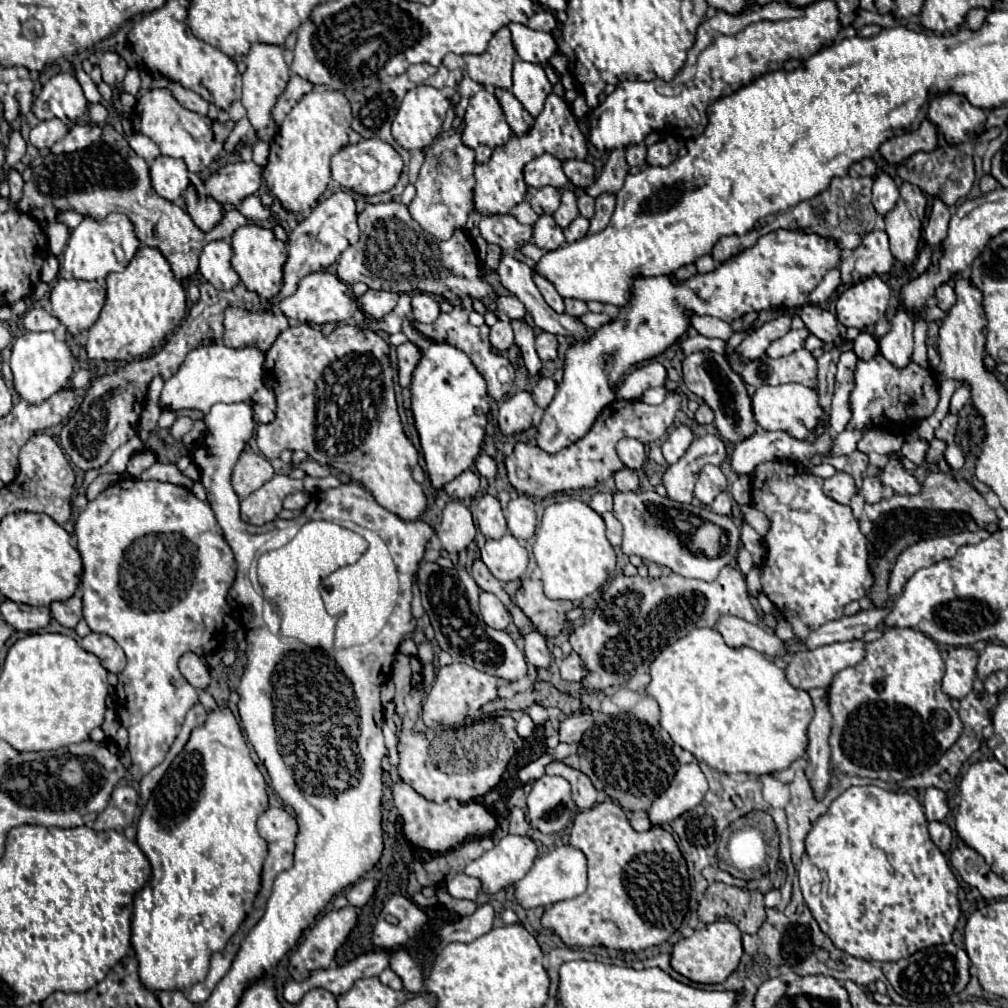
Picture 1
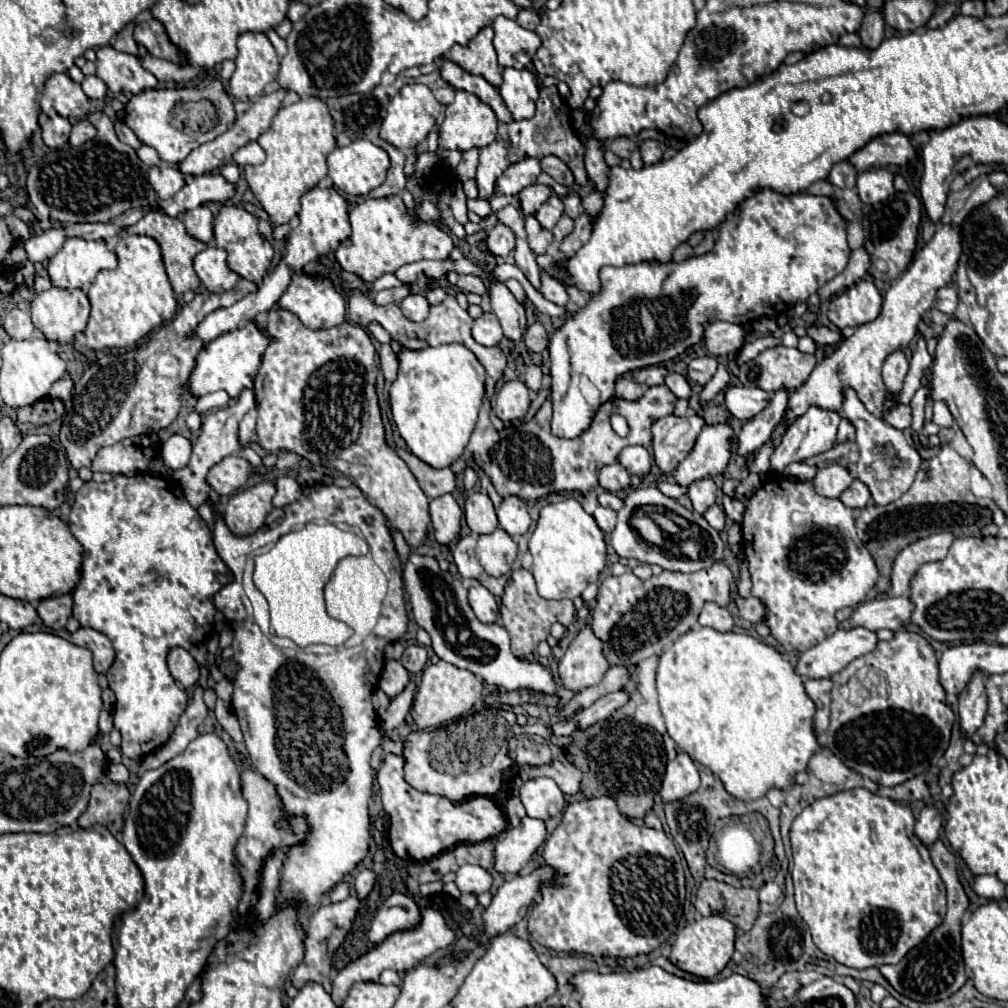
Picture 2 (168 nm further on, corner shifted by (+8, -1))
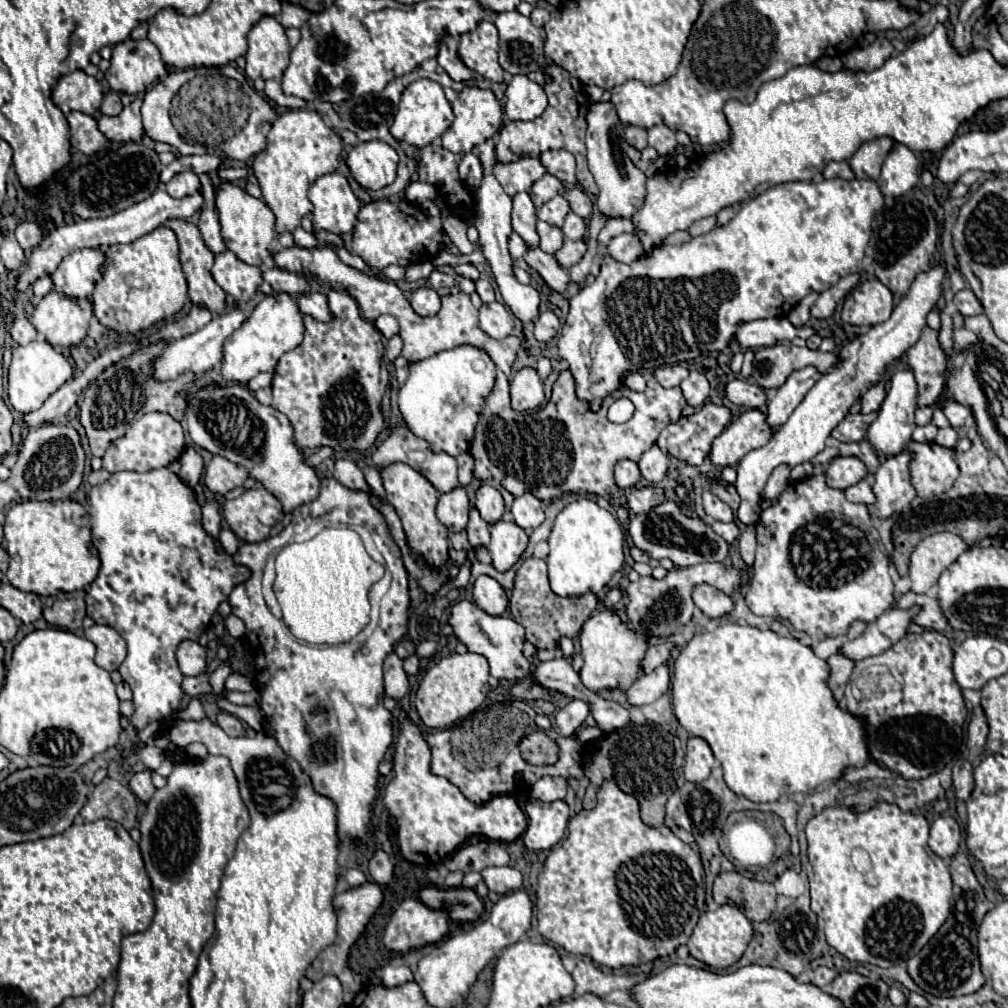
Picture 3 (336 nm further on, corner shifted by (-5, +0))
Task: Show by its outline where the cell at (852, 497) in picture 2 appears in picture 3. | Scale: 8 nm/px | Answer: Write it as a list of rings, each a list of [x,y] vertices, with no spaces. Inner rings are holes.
[[[862,480],[862,482],[858,482],[858,484],[850,486],[850,488],[846,488],[844,494],[846,494],[846,498],[850,502],[860,502],[860,504],[866,504],[866,506],[874,506],[876,504],[876,496],[872,492],[872,486],[866,480]]]

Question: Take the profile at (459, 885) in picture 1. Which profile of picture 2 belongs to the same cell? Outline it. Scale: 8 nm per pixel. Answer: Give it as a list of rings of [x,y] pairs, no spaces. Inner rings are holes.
[[[463,865],[457,871],[455,885],[459,887],[461,893],[481,895],[481,893],[485,893],[485,891],[491,889],[493,875],[489,871],[485,871],[485,869],[481,869],[479,865]]]

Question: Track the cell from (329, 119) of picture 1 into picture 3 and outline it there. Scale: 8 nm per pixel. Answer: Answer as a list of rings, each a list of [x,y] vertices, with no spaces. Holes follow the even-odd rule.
[[[288,110],[276,120],[276,124],[272,124],[268,146],[264,152],[256,154],[252,172],[258,178],[264,202],[276,216],[278,232],[294,232],[302,216],[312,212],[314,206],[308,200],[308,188],[318,176],[336,172],[336,168],[340,166],[342,148],[344,144],[340,134],[332,126],[328,126],[324,116],[316,110]]]

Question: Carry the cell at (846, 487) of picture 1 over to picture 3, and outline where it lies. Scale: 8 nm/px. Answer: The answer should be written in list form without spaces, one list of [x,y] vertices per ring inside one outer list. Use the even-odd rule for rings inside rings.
[[[836,456],[828,470],[826,470],[826,478],[828,478],[828,486],[830,488],[838,488],[838,490],[846,490],[854,484],[858,484],[860,480],[864,480],[868,474],[864,462],[860,462],[854,456]]]

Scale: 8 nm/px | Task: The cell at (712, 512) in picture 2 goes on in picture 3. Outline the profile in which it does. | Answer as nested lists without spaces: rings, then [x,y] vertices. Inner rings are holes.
[[[712,522],[710,526],[714,528],[714,532],[718,532],[718,534],[720,534],[726,542],[730,542],[730,544],[732,544],[732,542],[738,538],[738,534],[740,534],[736,522]]]

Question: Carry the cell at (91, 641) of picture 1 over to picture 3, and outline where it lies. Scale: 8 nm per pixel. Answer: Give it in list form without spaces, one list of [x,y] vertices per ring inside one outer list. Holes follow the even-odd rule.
[[[102,624],[88,628],[86,638],[96,646],[96,664],[108,672],[118,670],[126,658],[126,640],[114,628]]]

